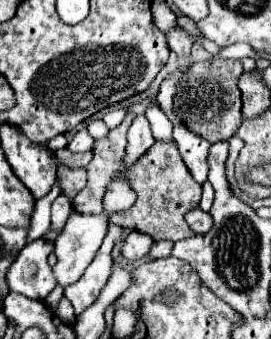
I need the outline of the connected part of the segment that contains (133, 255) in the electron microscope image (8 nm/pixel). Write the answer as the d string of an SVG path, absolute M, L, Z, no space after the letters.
M133 231L125 237L123 241L123 247L121 247L121 255L127 259L127 261L137 261L141 257L147 255L147 251L151 249L153 245L153 239L139 233L139 231Z

